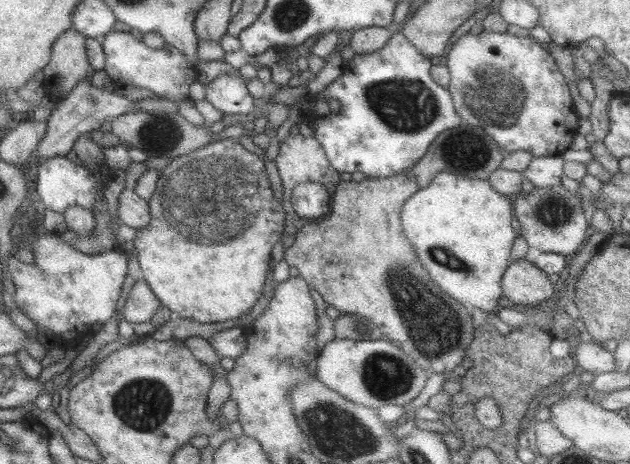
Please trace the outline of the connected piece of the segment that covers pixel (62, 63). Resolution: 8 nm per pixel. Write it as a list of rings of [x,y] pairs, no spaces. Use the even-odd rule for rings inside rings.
[[[71,28],[54,42],[51,60],[42,70],[45,93],[62,99],[80,82],[91,81],[96,70],[90,65],[83,33]]]

